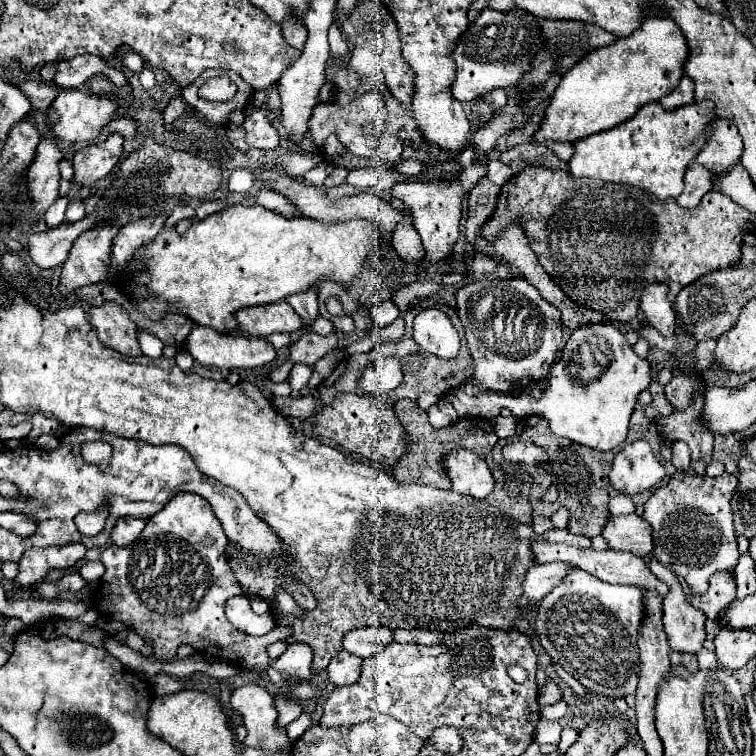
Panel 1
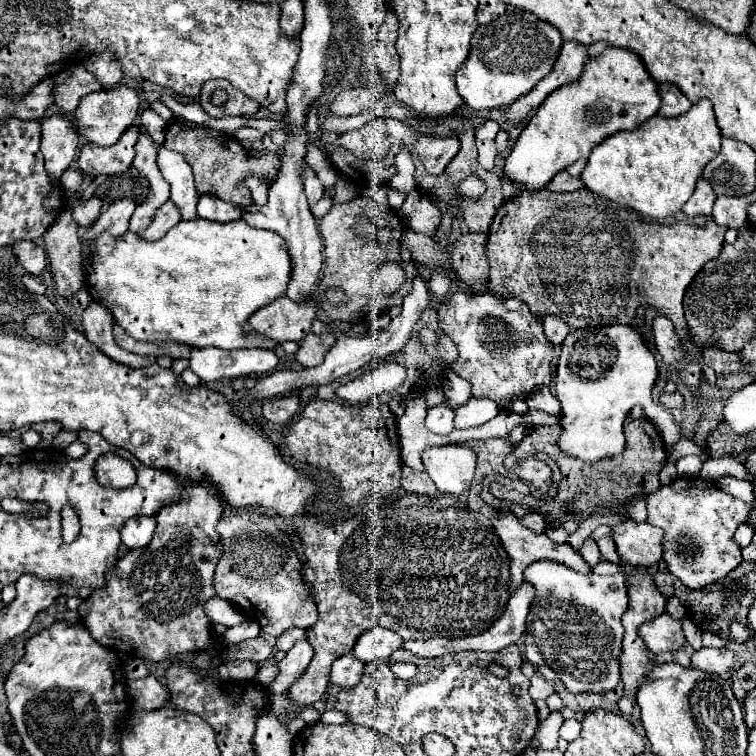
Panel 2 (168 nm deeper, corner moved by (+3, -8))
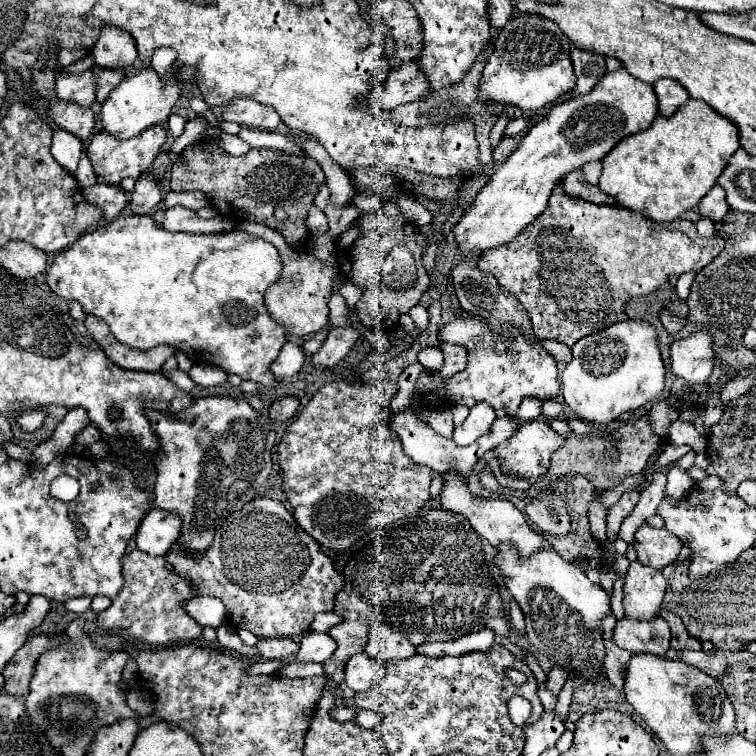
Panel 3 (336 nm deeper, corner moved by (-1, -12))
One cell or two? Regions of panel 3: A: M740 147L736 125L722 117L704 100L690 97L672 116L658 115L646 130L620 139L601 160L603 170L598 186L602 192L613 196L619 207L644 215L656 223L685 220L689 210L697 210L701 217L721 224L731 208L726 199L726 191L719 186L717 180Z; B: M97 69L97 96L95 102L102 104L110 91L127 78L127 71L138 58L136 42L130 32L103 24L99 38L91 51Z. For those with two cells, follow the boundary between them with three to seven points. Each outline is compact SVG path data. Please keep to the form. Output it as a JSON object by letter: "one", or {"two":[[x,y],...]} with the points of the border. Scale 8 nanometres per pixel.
{"A":{"two":[[717,183],[699,200],[696,206],[697,209]]},"B":{"two":[[98,68],[122,68],[126,71]]}}

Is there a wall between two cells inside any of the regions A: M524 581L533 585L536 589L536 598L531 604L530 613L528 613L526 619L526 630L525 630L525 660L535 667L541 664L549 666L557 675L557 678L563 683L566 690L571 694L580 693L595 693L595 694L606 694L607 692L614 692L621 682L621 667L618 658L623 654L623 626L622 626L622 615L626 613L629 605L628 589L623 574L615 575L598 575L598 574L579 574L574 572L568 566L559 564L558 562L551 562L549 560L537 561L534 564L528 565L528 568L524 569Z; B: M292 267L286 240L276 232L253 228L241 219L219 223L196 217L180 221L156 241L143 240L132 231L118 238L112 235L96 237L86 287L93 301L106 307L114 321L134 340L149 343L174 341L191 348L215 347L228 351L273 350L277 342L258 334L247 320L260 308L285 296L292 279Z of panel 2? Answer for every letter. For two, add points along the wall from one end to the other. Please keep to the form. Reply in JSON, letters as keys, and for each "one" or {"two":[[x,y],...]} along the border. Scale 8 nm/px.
{"A":"one","B":"one"}

